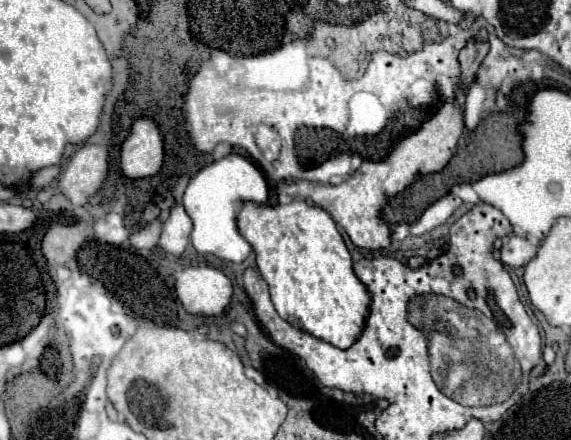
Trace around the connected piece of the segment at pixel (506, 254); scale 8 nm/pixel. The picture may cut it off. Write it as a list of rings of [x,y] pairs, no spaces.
[[[508,235],[504,237],[504,245],[502,245],[502,263],[508,267],[522,267],[526,265],[530,259],[536,257],[538,247],[534,243],[530,243],[526,237],[518,237],[518,235]]]

